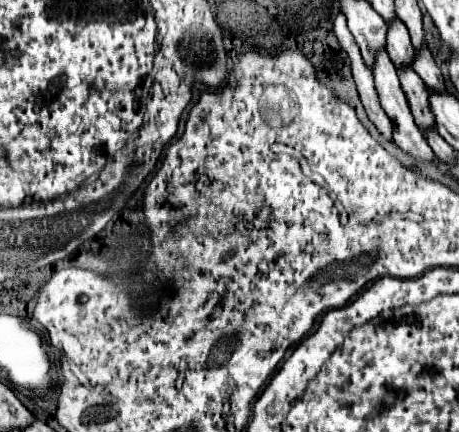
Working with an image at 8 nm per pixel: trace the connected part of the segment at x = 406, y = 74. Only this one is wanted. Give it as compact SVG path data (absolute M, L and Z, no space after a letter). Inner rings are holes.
M411 67L397 69L397 73L399 73L401 87L405 91L405 97L409 101L411 113L413 113L415 123L419 125L419 129L435 129L435 117L433 117L431 107L429 107L429 89L427 89L427 85L421 81L421 77Z

